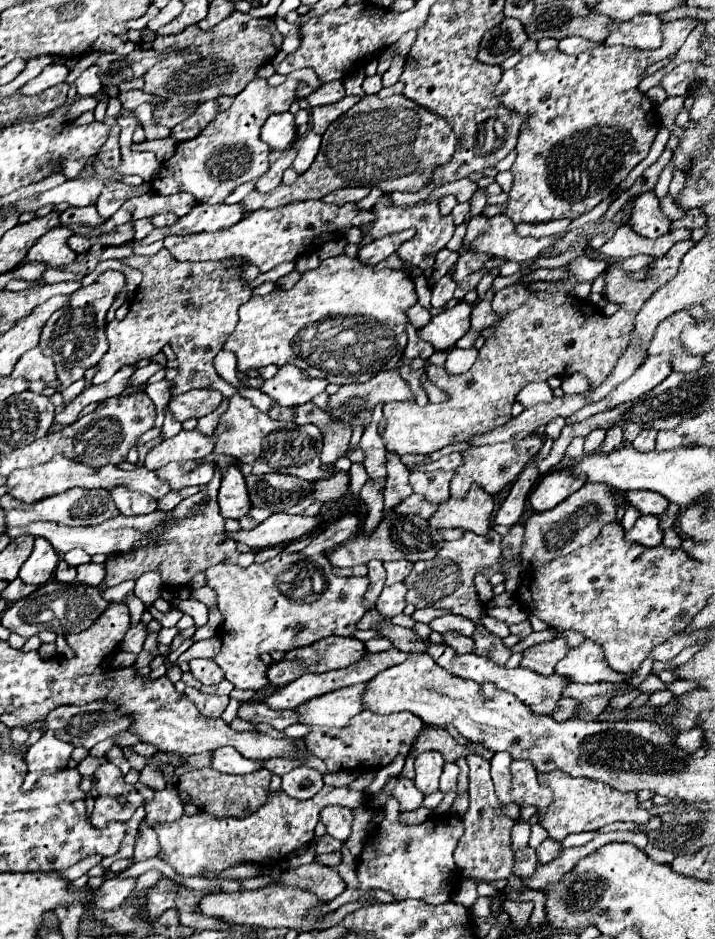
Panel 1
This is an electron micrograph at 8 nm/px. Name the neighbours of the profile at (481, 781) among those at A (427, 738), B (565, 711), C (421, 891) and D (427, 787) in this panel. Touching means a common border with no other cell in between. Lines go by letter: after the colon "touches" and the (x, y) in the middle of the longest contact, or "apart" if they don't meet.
A: touches (475, 754)
B: apart
C: touches (455, 849)
D: apart

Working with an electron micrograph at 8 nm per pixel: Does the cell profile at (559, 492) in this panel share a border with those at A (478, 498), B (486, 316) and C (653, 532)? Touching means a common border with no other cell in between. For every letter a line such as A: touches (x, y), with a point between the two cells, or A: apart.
A: apart
B: apart
C: apart

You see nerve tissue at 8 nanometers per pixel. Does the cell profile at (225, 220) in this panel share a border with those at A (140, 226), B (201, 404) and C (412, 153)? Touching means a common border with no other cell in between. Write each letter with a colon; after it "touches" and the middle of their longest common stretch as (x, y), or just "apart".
A: touches (147, 235)
B: apart
C: touches (245, 206)

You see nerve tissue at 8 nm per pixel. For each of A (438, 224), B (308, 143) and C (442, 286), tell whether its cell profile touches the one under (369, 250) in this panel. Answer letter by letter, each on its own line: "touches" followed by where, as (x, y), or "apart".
A: touches (399, 231)
B: apart
C: apart

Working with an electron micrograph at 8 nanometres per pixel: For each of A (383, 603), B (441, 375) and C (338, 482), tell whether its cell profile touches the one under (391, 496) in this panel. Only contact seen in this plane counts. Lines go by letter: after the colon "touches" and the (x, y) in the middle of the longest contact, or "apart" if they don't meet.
A: apart
B: touches (394, 452)
C: apart

